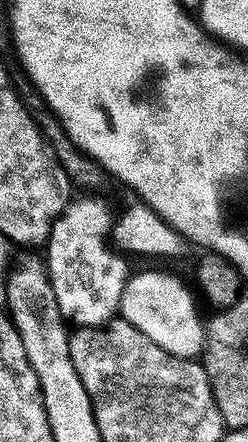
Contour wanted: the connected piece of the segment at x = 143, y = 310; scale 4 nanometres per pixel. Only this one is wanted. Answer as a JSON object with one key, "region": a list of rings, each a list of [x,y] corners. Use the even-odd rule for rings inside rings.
{"region":[[[140,272],[137,276],[135,273],[124,291],[120,316],[130,326],[142,330],[146,338],[162,346],[162,350],[183,360],[196,360],[204,355],[206,320],[205,317],[200,317],[200,308],[196,305],[197,297],[193,289],[189,288],[168,272]]]}

